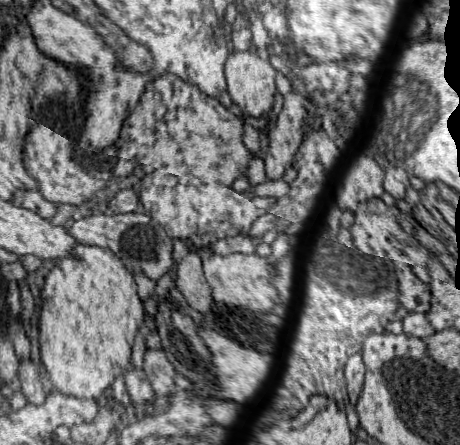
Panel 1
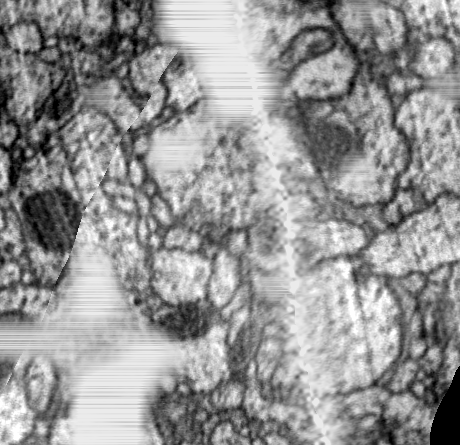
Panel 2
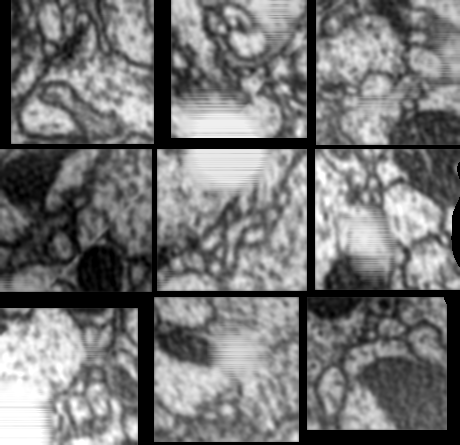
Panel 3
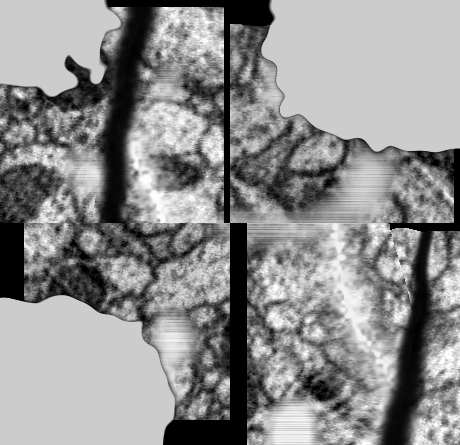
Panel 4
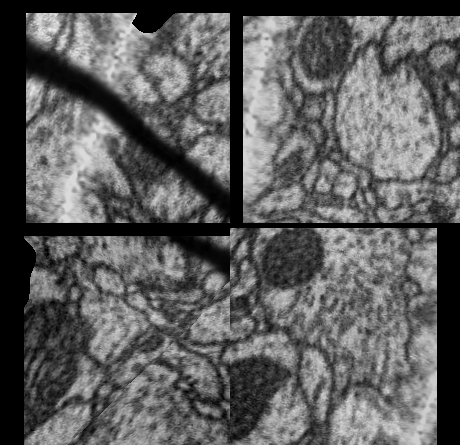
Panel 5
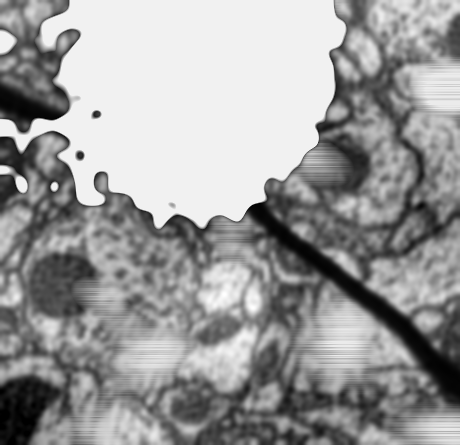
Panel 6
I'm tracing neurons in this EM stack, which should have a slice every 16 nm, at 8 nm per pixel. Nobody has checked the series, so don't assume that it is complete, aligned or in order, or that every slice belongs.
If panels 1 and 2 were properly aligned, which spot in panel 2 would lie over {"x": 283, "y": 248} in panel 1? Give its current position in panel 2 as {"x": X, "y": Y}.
{"x": 140, "y": 234}

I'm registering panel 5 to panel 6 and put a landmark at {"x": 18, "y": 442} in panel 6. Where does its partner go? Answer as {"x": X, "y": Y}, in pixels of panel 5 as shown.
{"x": 246, "y": 421}

